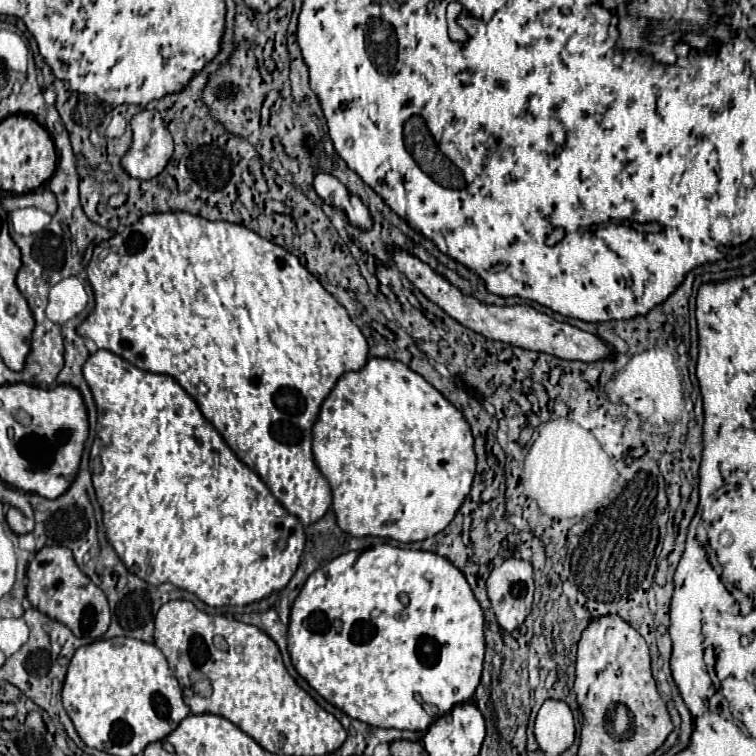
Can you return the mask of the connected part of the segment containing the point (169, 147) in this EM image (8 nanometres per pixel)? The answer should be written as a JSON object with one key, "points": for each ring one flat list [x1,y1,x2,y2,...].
{"points":[[157,109,139,111,131,119,133,145,123,157,123,169,131,177,151,179,159,175,173,153,173,139,167,133]]}

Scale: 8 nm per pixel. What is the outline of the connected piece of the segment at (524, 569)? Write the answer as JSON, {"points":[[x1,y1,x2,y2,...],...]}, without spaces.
{"points":[[509,557,505,559,499,567,495,567,487,579,487,595,491,601,491,607,495,611,497,623,505,629,505,631,513,631,517,629,525,617,531,613,531,605,533,605,533,567,531,563,523,561,523,559,515,559]]}

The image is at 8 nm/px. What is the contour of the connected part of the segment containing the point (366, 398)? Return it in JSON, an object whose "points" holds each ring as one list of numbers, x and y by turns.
{"points":[[369,357,363,369,337,379,313,425,313,457,331,485,333,511,343,531,353,537,391,537,403,543,443,531,469,495,475,475,473,435,461,411,419,373,397,359,381,357]]}

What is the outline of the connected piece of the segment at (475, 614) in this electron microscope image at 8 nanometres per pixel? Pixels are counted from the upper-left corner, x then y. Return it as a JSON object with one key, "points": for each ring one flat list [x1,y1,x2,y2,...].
{"points":[[381,543,375,547,369,547,365,551,349,551,343,553,339,557,335,557,331,563,327,563,325,567,317,569,315,573,309,575,309,579,305,581,303,589,299,591,297,599,293,601,291,607,291,621,289,621,289,655,291,661,297,669,297,673,331,705,339,707,341,711,345,711,349,717,359,719,367,725,375,725,375,727,393,727,393,729,409,729,409,731,419,731,425,733,431,725,431,721,435,721,433,715,427,713,427,709,423,707,421,701,425,701,427,705,437,707,439,715,451,711,455,705,459,703,467,703,473,699,473,693,479,685,481,679,481,669,483,669,483,653,485,653,485,639,483,639,483,631,485,631,485,621,483,621,483,611,465,579,465,575,447,559,441,555,435,555,431,551,413,551,413,549,401,549,401,547,393,547,389,543]]}

